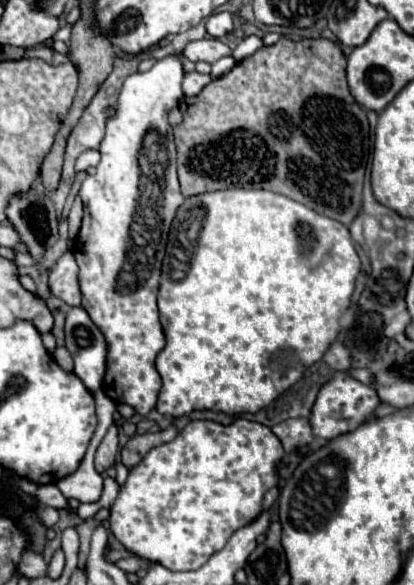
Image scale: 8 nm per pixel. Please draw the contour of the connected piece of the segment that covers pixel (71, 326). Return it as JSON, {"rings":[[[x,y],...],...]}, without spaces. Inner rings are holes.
{"rings":[[[81,306],[67,314],[65,342],[75,362],[75,374],[91,392],[97,392],[107,370],[107,340]]]}

